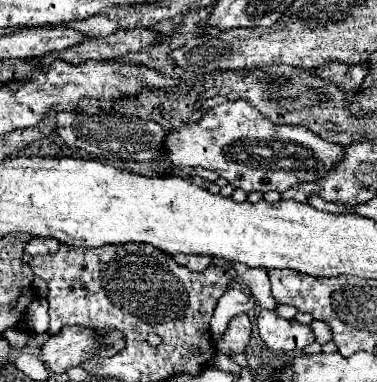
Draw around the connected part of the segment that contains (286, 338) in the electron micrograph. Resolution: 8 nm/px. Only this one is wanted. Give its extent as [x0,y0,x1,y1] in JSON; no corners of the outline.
[258,310,314,352]

